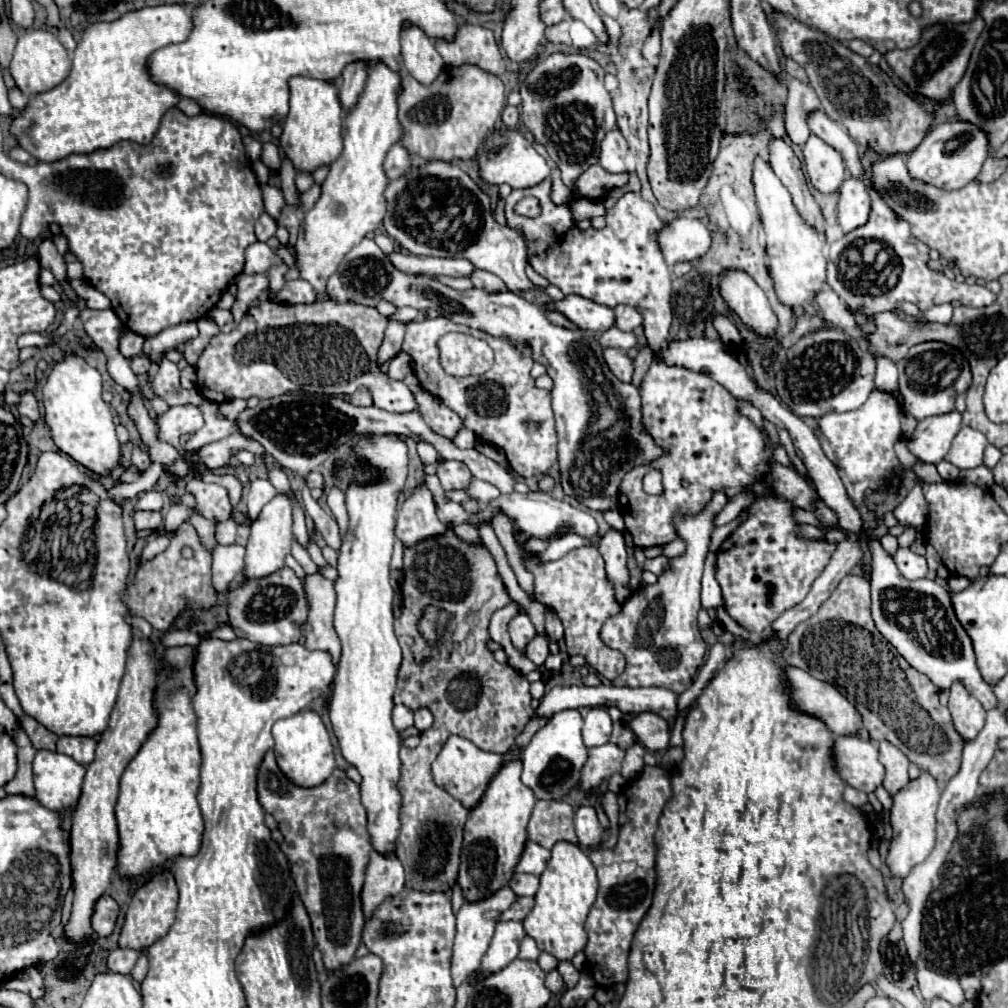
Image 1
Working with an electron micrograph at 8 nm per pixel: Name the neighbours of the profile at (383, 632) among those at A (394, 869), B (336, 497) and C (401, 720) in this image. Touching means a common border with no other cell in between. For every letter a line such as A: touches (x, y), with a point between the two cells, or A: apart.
A: touches (383, 854)
B: touches (347, 515)
C: touches (393, 722)

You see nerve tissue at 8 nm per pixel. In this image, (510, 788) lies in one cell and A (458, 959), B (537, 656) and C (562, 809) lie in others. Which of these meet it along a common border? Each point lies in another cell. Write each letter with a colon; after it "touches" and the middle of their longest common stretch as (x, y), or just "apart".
A: touches (486, 897)
B: apart
C: touches (528, 821)

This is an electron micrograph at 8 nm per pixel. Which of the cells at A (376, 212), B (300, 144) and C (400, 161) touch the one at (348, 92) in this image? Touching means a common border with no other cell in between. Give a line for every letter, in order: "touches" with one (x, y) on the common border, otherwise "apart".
A: touches (360, 92)
B: touches (339, 98)
C: apart

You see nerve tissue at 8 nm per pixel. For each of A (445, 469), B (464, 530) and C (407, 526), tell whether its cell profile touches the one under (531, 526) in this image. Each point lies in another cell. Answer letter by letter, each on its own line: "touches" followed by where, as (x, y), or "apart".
A: touches (439, 482)
B: touches (465, 523)
C: touches (435, 506)

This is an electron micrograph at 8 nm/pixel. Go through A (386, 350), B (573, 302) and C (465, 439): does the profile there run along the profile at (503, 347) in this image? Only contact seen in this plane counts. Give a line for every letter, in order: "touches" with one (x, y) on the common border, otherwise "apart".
A: touches (404, 337)
B: apart
C: touches (472, 432)

